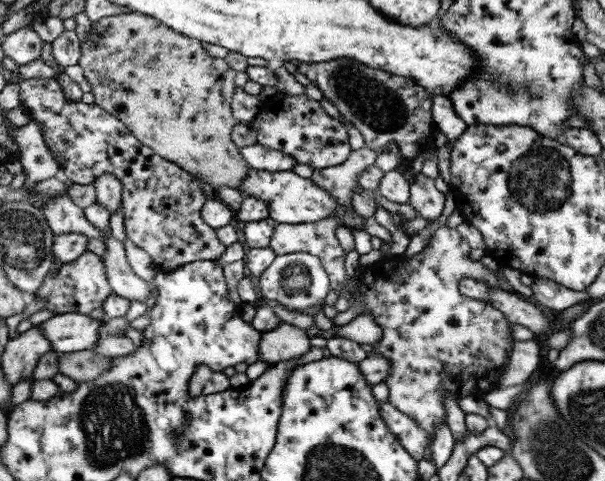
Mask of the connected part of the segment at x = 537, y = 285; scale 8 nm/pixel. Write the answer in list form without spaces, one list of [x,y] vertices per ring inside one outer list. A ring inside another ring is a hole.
[[[533,278],[529,288],[534,298],[533,301],[552,310],[563,311],[579,302],[589,300],[588,294],[584,290],[580,292],[572,291],[544,278]]]

